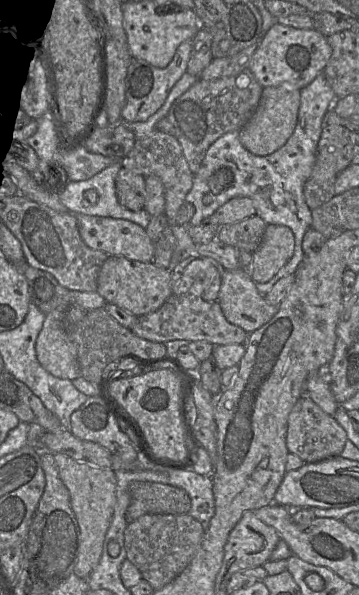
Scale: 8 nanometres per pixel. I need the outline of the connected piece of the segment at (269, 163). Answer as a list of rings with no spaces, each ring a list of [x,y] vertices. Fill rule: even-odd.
[[[319,74],[300,90],[300,104],[295,129],[287,142],[267,156],[249,152],[240,142],[239,131],[228,132],[213,142],[194,175],[193,186],[187,193],[184,203],[177,212],[176,224],[195,227],[210,217],[218,208],[235,197],[248,197],[253,200],[256,215],[267,224],[289,227],[295,236],[295,249],[291,259],[268,282],[256,283],[256,288],[265,296],[274,284],[289,275],[294,275],[303,261],[302,242],[306,231],[312,226],[312,210],[304,198],[304,184],[310,177],[316,160],[317,145],[322,131],[322,120],[332,109],[336,95],[324,75]],[[212,193],[213,201],[206,205],[203,197]]]

